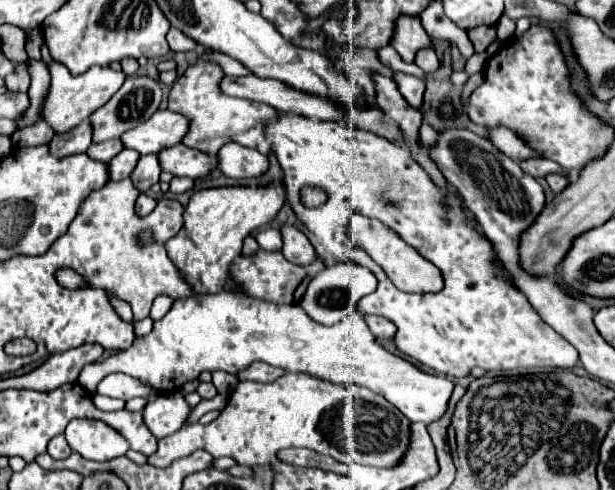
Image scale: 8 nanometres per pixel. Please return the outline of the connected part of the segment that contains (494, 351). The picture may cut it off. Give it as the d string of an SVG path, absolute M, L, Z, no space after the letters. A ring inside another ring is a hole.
M278 112L276 120L266 124L264 130L272 152L276 154L282 170L284 170L284 182L288 192L288 204L294 210L296 218L322 242L322 246L332 252L338 260L352 260L356 264L362 264L370 268L378 278L378 288L374 294L364 296L358 302L358 312L362 316L376 314L392 320L398 326L396 334L396 348L400 354L410 356L426 366L430 366L436 372L442 372L446 376L462 378L472 368L480 366L488 372L492 370L516 370L516 368L558 368L568 370L578 364L578 352L568 344L560 334L556 334L528 304L528 298L512 288L494 268L492 268L492 246L484 236L474 232L458 206L458 200L450 192L438 190L430 176L410 158L406 148L394 146L390 140L380 138L366 130L354 130L348 122L326 122L326 120L314 120L300 114L290 112ZM302 186L322 186L328 192L328 202L318 208L304 208L300 204L300 188ZM412 190L416 192L416 208L414 215L412 206L404 206L404 192ZM386 202L392 202L388 206ZM350 212L360 212L368 218L378 218L384 224L388 224L392 230L400 234L402 240L406 240L410 246L414 246L424 258L428 258L444 276L444 288L436 294L408 294L398 290L392 280L384 274L384 270L368 256L366 250L362 250L358 244L350 240L348 234L348 218Z

